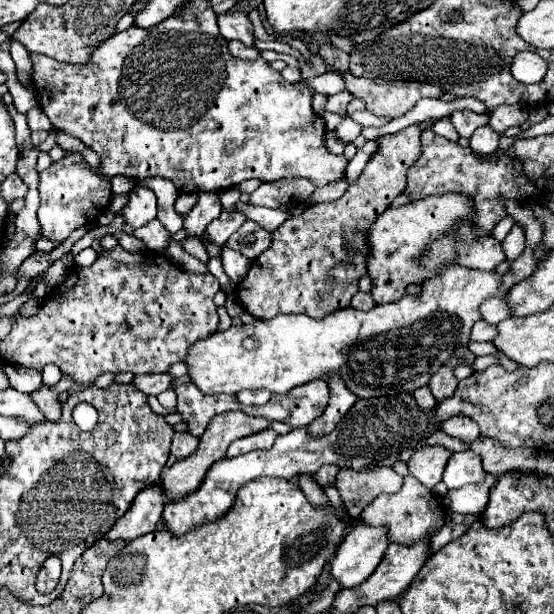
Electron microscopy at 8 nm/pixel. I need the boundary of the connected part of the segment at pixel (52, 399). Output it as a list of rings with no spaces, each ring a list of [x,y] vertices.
[[[63,376],[61,382],[57,386],[43,386],[37,392],[31,394],[33,402],[37,404],[37,408],[41,410],[41,414],[45,416],[45,420],[59,420],[61,418],[61,402],[59,402],[59,394],[65,390],[71,390],[75,386],[75,382],[69,376]]]

